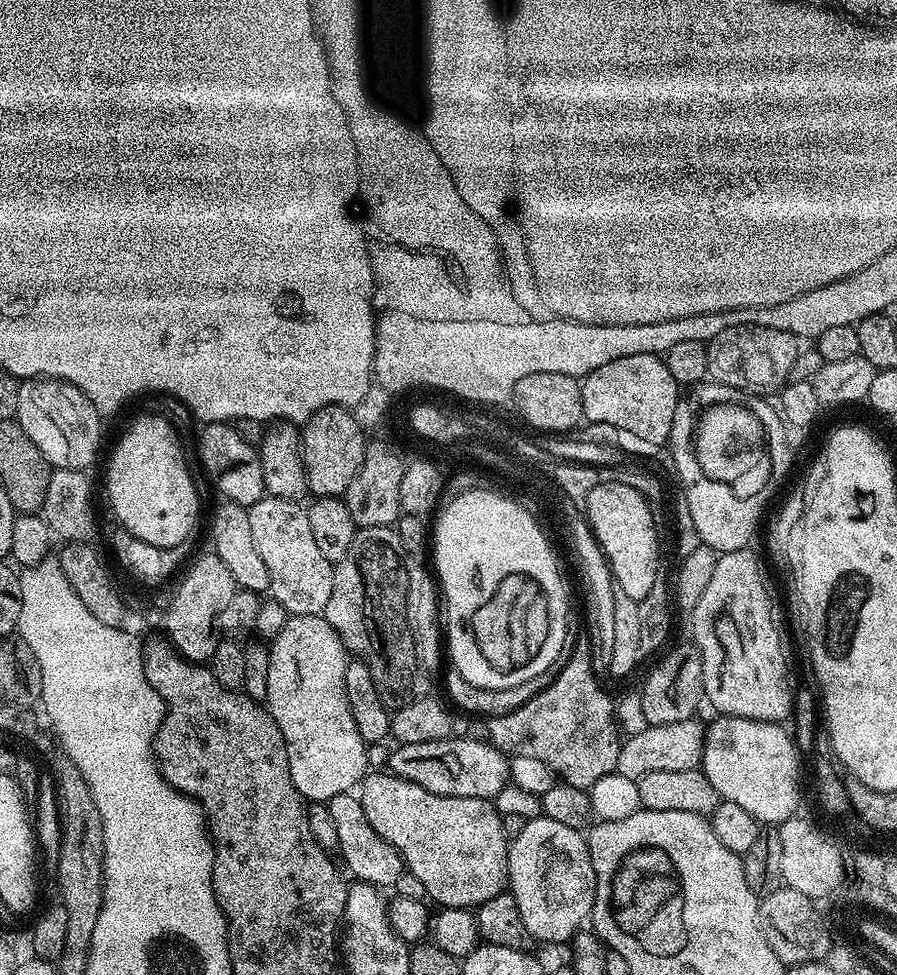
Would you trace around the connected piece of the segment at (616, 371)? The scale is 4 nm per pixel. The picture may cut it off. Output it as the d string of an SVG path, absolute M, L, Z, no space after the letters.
M630 354L628 358L614 358L614 362L606 362L606 366L598 366L598 370L589 372L583 377L580 389L585 421L614 426L621 434L628 435L629 432L630 435L652 444L651 446L668 444L668 435L674 426L674 410L678 406L682 392L674 374L670 374L660 356Z

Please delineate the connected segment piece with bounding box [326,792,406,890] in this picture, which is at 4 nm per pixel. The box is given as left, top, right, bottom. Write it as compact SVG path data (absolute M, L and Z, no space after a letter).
M343 792L326 803L336 824L338 856L342 864L344 859L343 867L349 873L352 871L356 875L355 879L361 884L372 884L381 890L395 886L398 878L406 871L404 860L400 857L400 851L390 846L390 842L386 842L386 838L382 838L382 834L378 834L374 826L370 826L370 818L366 818L366 810L362 810L359 795Z

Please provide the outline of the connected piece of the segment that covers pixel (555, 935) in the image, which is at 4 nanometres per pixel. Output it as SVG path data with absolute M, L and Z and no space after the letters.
M542 814L527 821L522 834L511 837L508 845L508 884L512 897L518 902L518 910L522 910L522 922L526 922L526 930L530 930L533 941L560 945L571 941L591 917L596 897L596 875L590 862L585 833L579 828L562 826L562 822L554 822Z

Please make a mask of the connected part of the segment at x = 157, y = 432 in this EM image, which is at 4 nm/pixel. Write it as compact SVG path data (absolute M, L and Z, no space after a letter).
M140 416L120 436L112 457L108 460L108 492L112 497L108 504L116 515L123 531L150 542L150 546L178 546L185 543L188 535L196 528L196 519L200 516L200 496L196 493L196 484L192 481L192 472L188 469L188 460L176 456L180 452L180 440L172 429L172 424L164 416Z

